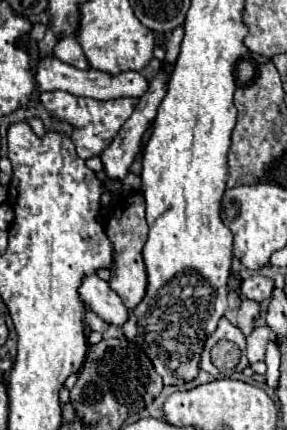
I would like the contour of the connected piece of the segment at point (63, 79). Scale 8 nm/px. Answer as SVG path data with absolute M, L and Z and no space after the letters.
M56 56L42 58L36 68L36 82L40 92L50 92L50 90L62 90L70 92L74 96L84 96L84 98L94 98L94 100L116 100L116 98L140 98L146 88L148 80L140 76L140 72L122 72L118 76L110 76L100 70L76 70L74 66L68 66L60 62Z

